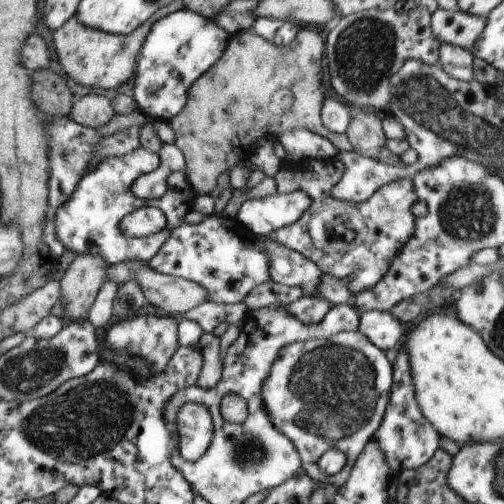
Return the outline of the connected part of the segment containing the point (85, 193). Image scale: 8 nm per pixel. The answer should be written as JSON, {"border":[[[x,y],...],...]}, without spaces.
{"border":[[[137,148],[125,156],[107,158],[99,162],[89,174],[81,176],[75,190],[67,198],[67,202],[63,202],[57,208],[57,212],[51,216],[55,226],[55,236],[59,244],[63,244],[65,252],[73,252],[75,256],[99,256],[99,260],[103,260],[107,266],[117,262],[127,262],[127,260],[149,262],[165,244],[169,230],[147,238],[131,238],[121,232],[119,228],[121,220],[133,210],[149,206],[149,208],[159,208],[167,216],[167,228],[177,228],[183,224],[183,216],[189,210],[193,210],[193,204],[197,200],[195,188],[187,182],[187,176],[179,172],[173,172],[167,176],[167,190],[161,198],[149,200],[149,202],[135,198],[129,192],[133,180],[139,178],[141,174],[155,170],[159,164],[161,164],[159,154],[149,152],[145,148]]]}

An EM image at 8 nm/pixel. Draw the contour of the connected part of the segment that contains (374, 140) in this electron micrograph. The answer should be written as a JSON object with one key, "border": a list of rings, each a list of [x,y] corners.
{"border":[[[355,110],[345,136],[349,138],[351,150],[369,160],[377,160],[379,150],[387,144],[387,136],[383,134],[381,126],[381,116],[375,112]]]}

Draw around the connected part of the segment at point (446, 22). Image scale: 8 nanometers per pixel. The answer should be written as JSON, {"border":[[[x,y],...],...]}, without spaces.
{"border":[[[435,10],[431,14],[431,32],[443,44],[471,50],[477,42],[479,34],[485,28],[485,18],[469,16],[467,12],[459,10]]]}

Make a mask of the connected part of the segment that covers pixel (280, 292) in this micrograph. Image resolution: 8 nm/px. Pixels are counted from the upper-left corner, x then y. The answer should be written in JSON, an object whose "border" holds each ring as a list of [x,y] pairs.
{"border":[[[263,282],[257,288],[253,288],[249,292],[249,296],[245,296],[245,306],[247,310],[259,310],[259,308],[267,308],[267,306],[287,306],[295,300],[299,300],[303,296],[303,290],[299,286],[285,286],[279,282]]]}

